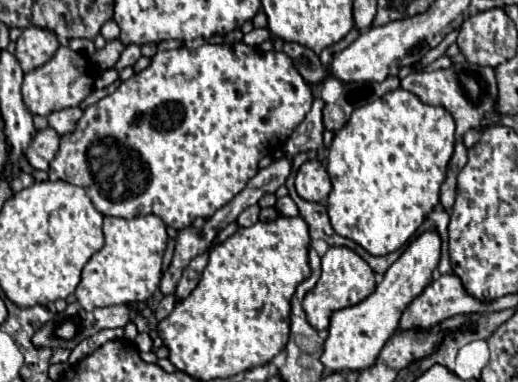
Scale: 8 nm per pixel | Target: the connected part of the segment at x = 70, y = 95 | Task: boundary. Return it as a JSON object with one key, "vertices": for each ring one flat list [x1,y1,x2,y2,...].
{"vertices":[[60,46,50,62,46,62,44,66,40,66,40,68,24,74,22,94,24,94,26,108,32,114,48,116,50,112,78,106,92,92,92,88,94,88,92,70,94,70,92,64,80,52,74,52,68,46]]}

